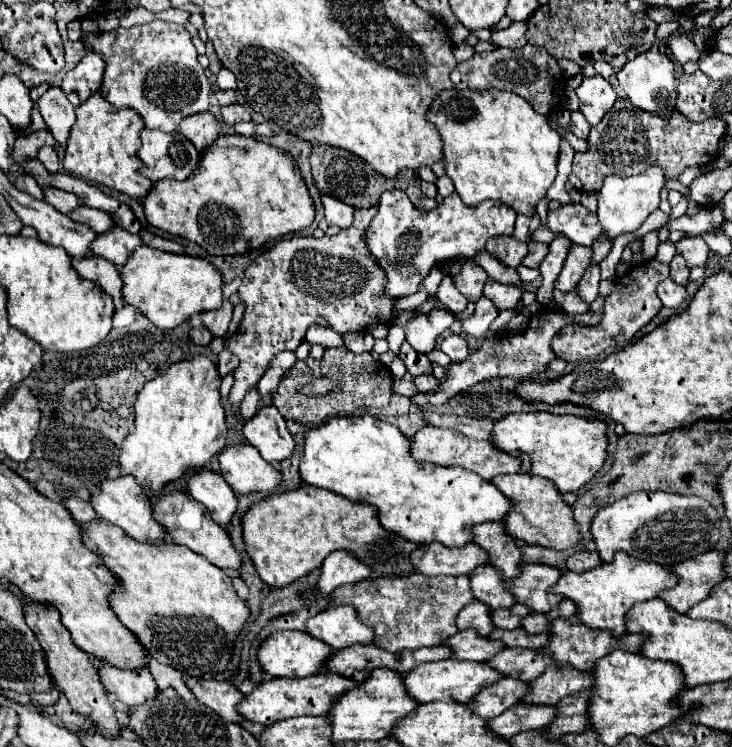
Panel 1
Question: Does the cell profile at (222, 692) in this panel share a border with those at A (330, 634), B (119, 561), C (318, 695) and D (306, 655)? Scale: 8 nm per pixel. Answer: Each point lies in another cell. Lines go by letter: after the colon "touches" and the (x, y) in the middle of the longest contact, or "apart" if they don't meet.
A: apart
B: touches (200, 676)
C: touches (237, 711)
D: apart

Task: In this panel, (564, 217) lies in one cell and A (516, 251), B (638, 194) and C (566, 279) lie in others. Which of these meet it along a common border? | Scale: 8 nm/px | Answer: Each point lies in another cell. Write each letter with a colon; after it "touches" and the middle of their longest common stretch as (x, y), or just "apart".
A: apart
B: touches (599, 223)
C: touches (581, 245)

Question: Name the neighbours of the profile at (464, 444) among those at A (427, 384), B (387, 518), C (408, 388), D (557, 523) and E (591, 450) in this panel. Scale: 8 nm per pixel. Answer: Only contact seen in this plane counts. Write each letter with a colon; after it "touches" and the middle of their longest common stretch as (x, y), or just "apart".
A: apart
B: touches (445, 465)
C: apart
D: touches (505, 473)
E: touches (498, 448)

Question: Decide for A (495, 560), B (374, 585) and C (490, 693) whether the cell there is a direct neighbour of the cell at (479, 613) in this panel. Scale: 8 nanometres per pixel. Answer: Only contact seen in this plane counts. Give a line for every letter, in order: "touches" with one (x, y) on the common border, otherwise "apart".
A: apart
B: touches (458, 612)
C: apart

